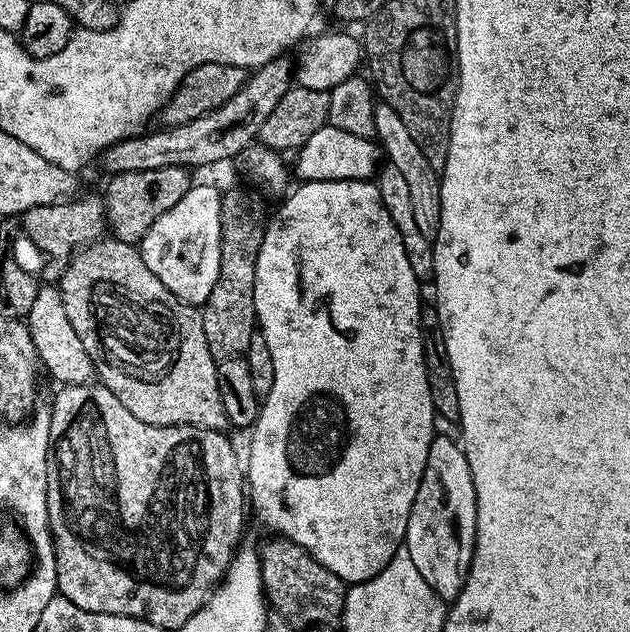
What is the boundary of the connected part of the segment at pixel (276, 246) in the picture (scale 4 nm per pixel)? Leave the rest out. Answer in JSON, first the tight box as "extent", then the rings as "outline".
{"extent":[247,179,435,582],"outline":[[[345,179],[338,182],[305,182],[299,186],[280,203],[282,206],[278,208],[277,215],[268,219],[263,244],[259,248],[255,272],[255,312],[259,332],[264,336],[267,348],[271,348],[271,360],[275,360],[275,384],[271,384],[271,392],[260,403],[257,421],[251,427],[253,439],[249,442],[249,462],[247,458],[247,494],[251,499],[252,513],[253,510],[257,513],[258,520],[269,532],[276,532],[280,537],[290,538],[302,546],[312,558],[323,564],[323,568],[336,570],[342,582],[366,582],[383,572],[383,568],[387,568],[387,564],[402,549],[407,516],[411,512],[411,504],[415,504],[415,492],[419,492],[427,452],[435,437],[435,411],[431,404],[431,392],[427,388],[425,338],[421,328],[422,283],[415,272],[411,272],[411,263],[403,248],[403,236],[399,236],[395,220],[391,220],[387,208],[383,208],[376,181]]]}

